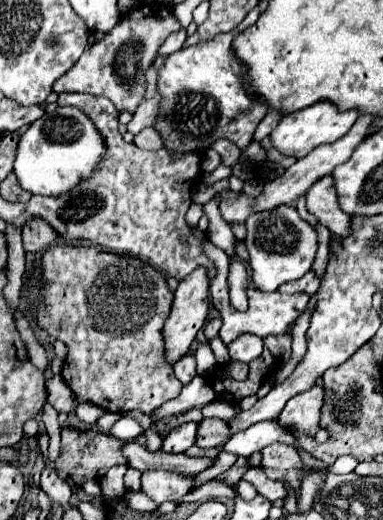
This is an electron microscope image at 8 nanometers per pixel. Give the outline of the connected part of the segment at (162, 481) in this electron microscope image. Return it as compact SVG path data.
M148 470L142 474L142 492L152 498L156 504L162 504L162 502L176 502L180 500L186 492L190 492L194 488L194 480L192 478L186 478L186 476L180 476L180 474L172 474L168 470Z

